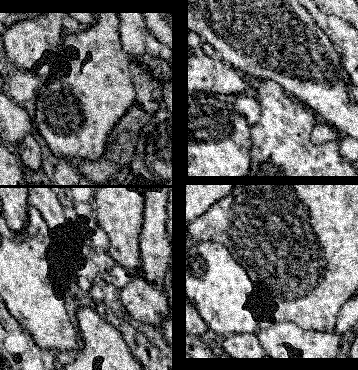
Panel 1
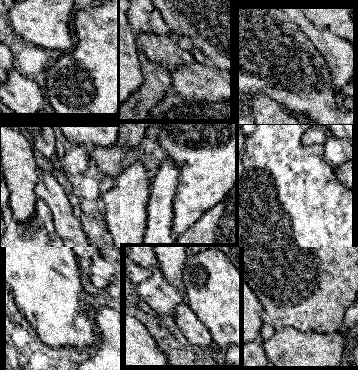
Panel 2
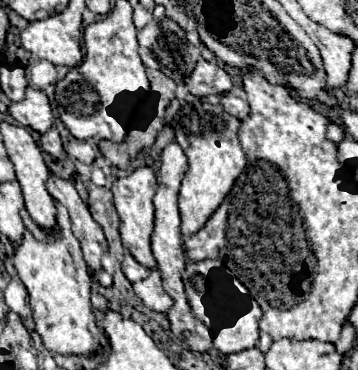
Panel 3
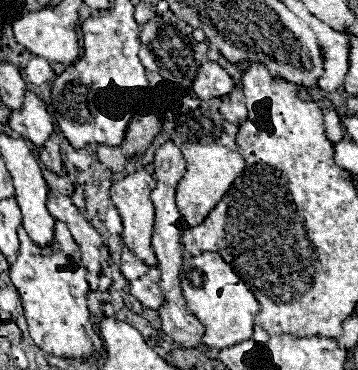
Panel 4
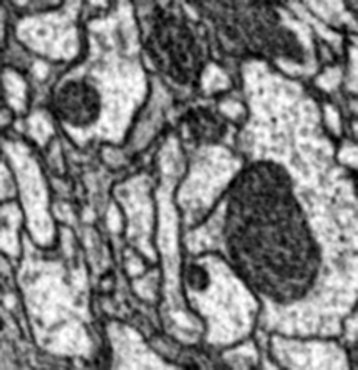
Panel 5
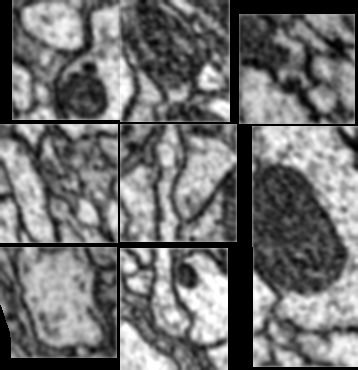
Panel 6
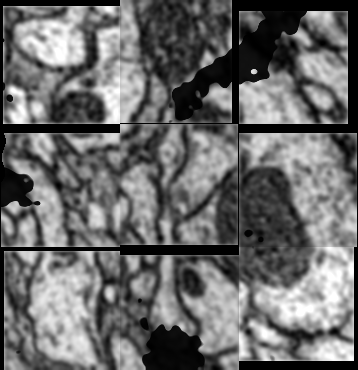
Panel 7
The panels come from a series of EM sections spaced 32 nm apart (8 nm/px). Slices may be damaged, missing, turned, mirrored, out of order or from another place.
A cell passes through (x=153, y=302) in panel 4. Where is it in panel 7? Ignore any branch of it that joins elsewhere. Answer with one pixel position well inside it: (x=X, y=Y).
(x=143, y=288)

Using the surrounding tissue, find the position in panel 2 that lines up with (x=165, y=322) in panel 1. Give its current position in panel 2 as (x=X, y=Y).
(x=184, y=316)

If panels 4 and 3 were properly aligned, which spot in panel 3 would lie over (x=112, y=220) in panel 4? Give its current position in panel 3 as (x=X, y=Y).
(x=114, y=218)

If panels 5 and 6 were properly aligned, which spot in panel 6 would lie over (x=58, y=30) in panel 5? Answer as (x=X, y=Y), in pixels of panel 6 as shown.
(x=61, y=19)

